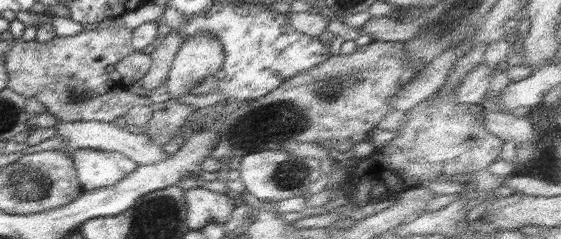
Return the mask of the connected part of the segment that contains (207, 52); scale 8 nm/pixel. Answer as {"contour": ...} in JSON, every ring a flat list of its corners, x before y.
{"contour":[[207,32,193,34,187,38,177,51,164,88,171,94,171,99,179,99,191,93,191,88,205,78,221,75,224,65,224,48,217,36]]}

